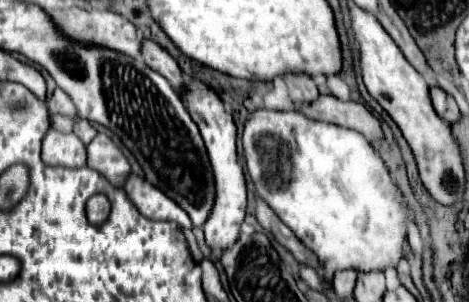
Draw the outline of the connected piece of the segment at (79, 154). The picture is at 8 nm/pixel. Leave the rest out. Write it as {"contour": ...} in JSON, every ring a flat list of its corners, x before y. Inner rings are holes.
{"contour":[[50,126,42,140,42,160,48,166,80,168,86,166,86,146,74,132,62,134]]}

